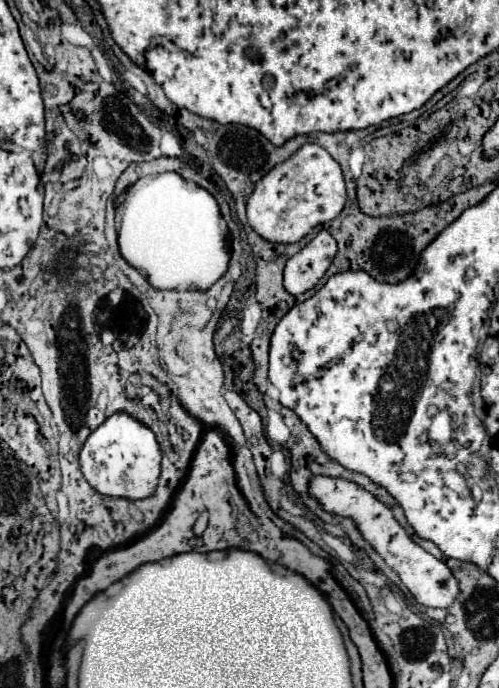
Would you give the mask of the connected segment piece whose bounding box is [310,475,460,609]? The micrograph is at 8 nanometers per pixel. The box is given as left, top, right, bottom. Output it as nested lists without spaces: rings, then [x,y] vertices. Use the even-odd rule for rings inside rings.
[[[314,477],[310,481],[310,495],[314,495],[326,511],[352,517],[364,535],[364,539],[378,551],[378,555],[398,573],[402,583],[408,587],[408,591],[414,595],[414,599],[424,607],[434,609],[446,609],[454,603],[454,599],[460,595],[458,579],[448,569],[448,565],[436,557],[432,557],[428,551],[424,551],[420,545],[416,545],[408,533],[400,527],[400,523],[394,519],[392,511],[380,503],[374,495],[370,495],[366,489],[352,481],[334,479],[334,477]]]

